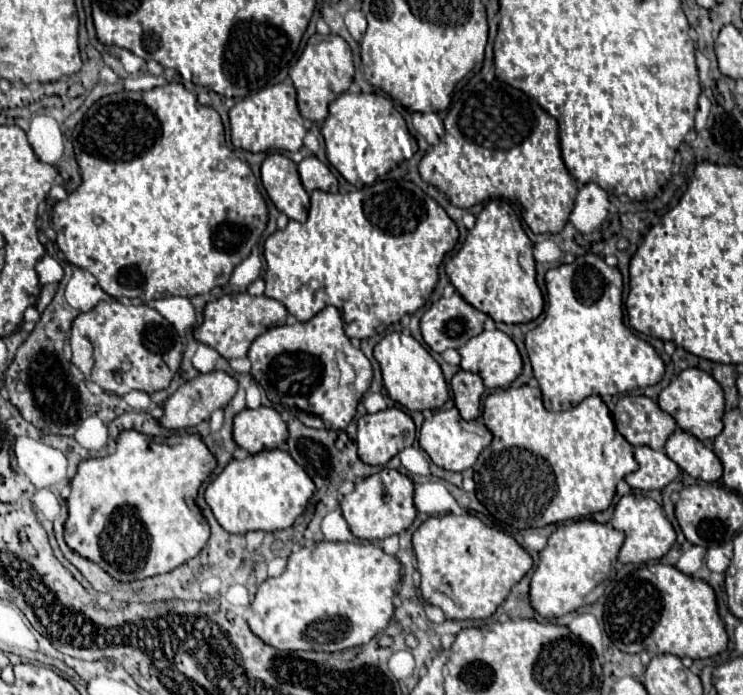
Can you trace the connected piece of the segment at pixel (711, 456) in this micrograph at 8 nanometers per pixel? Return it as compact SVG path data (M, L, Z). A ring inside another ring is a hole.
M675 429L665 443L665 453L669 459L675 459L679 469L689 473L695 479L715 483L721 479L723 465L717 455L705 447L699 439L683 429Z

